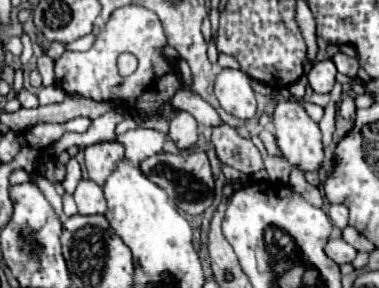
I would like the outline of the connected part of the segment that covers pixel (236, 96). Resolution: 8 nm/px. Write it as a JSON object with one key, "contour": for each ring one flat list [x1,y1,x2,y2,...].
{"contour":[[222,69,216,75,216,97,224,111,248,121,256,115,256,99,250,87,250,77,236,69]]}

